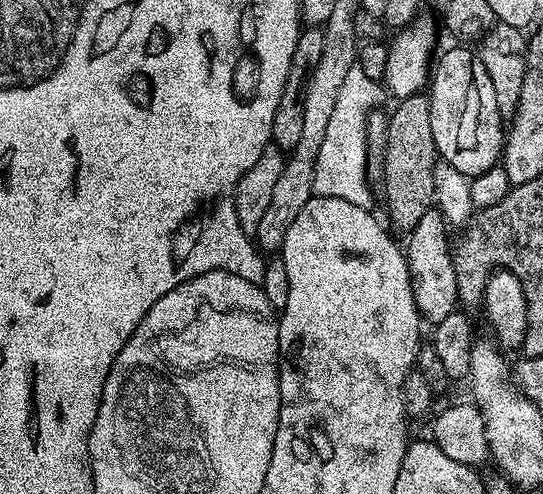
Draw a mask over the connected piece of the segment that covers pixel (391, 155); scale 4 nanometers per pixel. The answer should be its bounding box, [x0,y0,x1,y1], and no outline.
[385,92,439,232]

